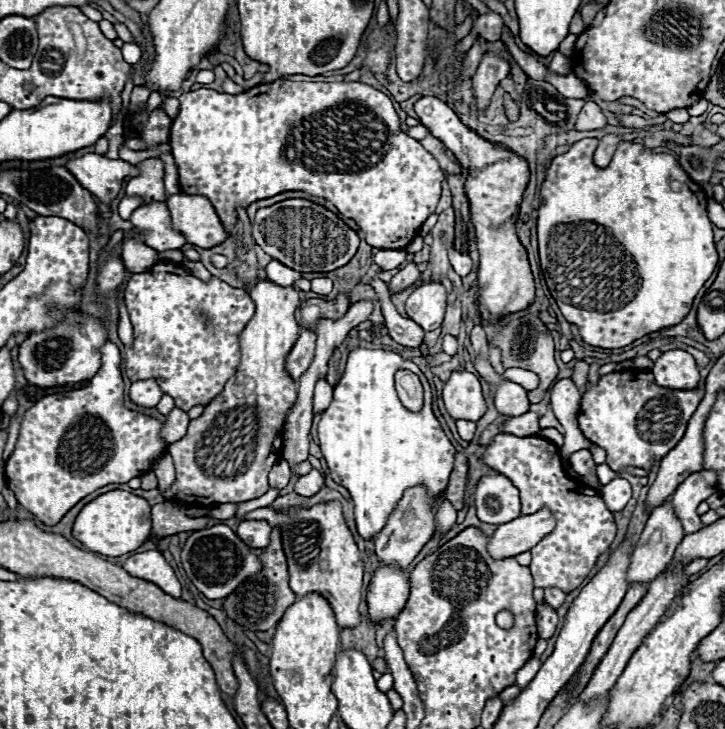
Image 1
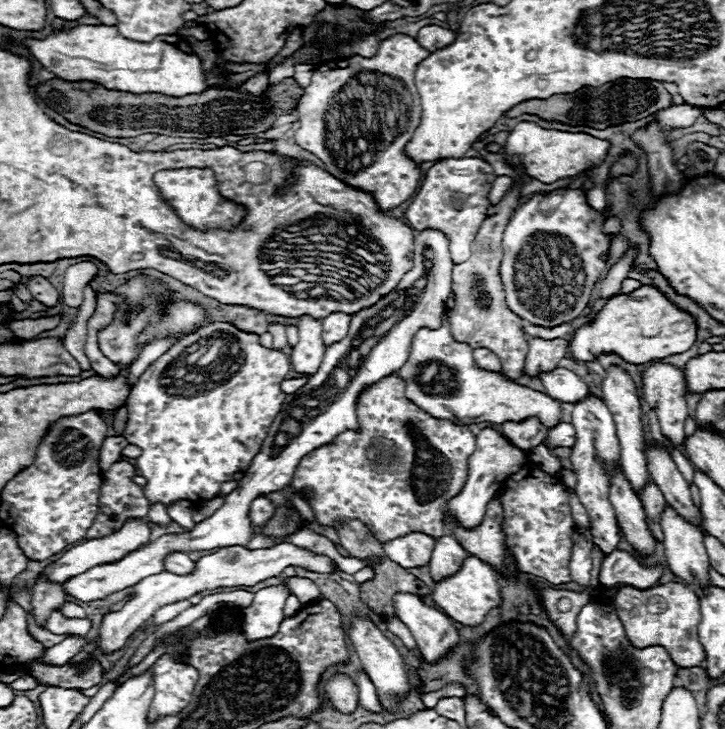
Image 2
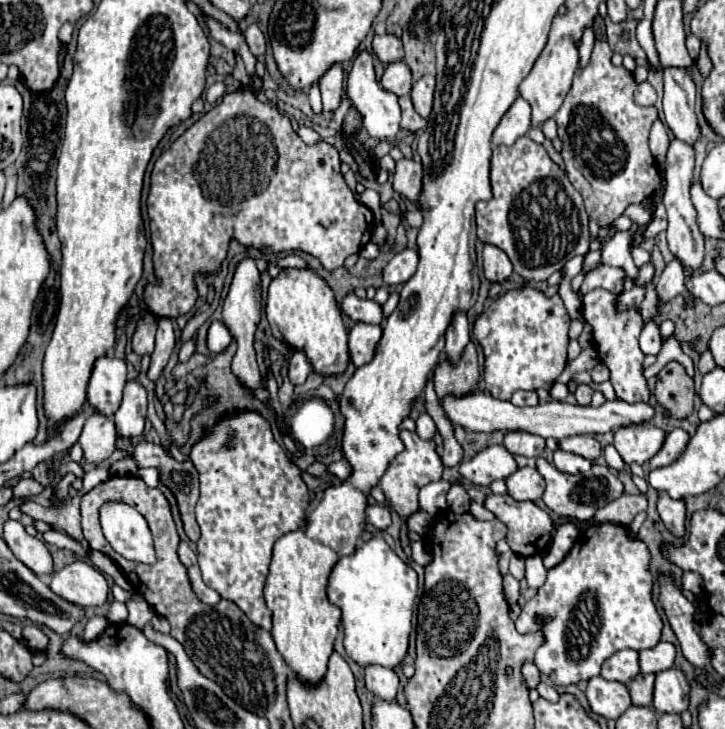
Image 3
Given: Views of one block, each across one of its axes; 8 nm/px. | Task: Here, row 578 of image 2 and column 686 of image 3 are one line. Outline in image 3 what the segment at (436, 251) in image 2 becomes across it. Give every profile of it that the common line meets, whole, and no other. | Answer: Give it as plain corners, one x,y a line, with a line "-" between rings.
664,68
662,76
666,124
670,126
676,138
688,144
696,144
696,140
700,138
700,130
694,114
694,80
686,68

